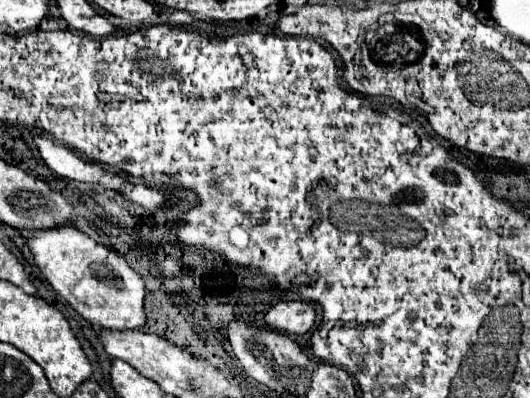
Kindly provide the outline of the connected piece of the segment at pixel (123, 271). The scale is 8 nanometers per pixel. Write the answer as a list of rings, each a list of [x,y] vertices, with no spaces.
[[[55,228],[33,232],[27,240],[35,264],[47,282],[73,306],[87,322],[101,330],[137,330],[147,322],[143,310],[143,278],[125,262],[123,256],[97,244],[77,228]]]

